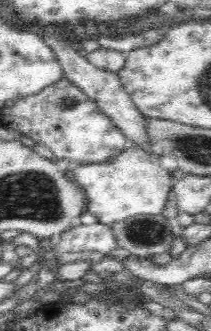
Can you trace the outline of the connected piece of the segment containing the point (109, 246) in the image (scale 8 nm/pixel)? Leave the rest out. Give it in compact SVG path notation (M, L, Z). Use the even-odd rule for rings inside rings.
M99 221L71 227L59 235L56 244L51 245L52 251L57 256L63 253L81 253L81 251L107 254L115 248L115 236L111 227Z

